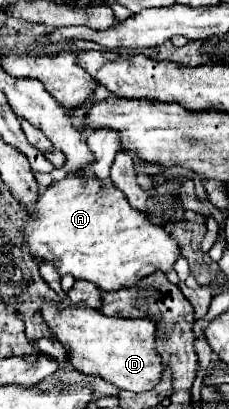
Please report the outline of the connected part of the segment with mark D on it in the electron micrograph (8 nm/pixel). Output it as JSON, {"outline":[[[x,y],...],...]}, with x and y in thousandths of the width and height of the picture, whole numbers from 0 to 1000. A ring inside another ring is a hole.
{"outline":[[[188,751],[188,775],[249,824],[301,853],[301,888],[406,922],[441,922],[520,951],[642,956],[668,951],[712,922],[712,883],[677,848],[677,785],[668,780],[537,780],[467,775],[389,751]]]}

